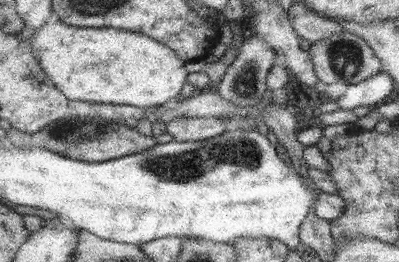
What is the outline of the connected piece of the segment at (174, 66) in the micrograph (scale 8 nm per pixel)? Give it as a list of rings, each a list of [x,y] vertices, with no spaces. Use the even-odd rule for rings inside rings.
[[[54,19],[38,29],[31,40],[48,78],[73,101],[158,110],[182,93],[190,75],[186,62],[173,49],[141,33],[74,27]]]

